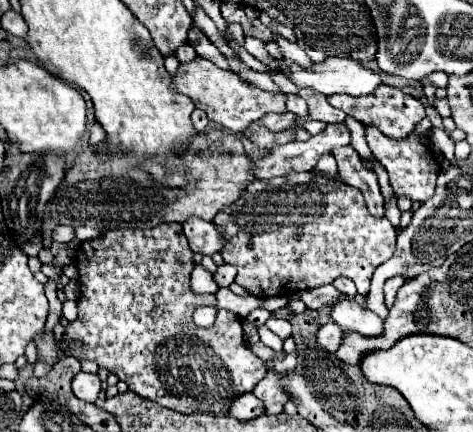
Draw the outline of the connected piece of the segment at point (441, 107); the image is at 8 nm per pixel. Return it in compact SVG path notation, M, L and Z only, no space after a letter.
M446 88L436 90L436 104L434 106L436 106L436 110L442 118L450 116L450 106L448 106L448 100L446 100Z

